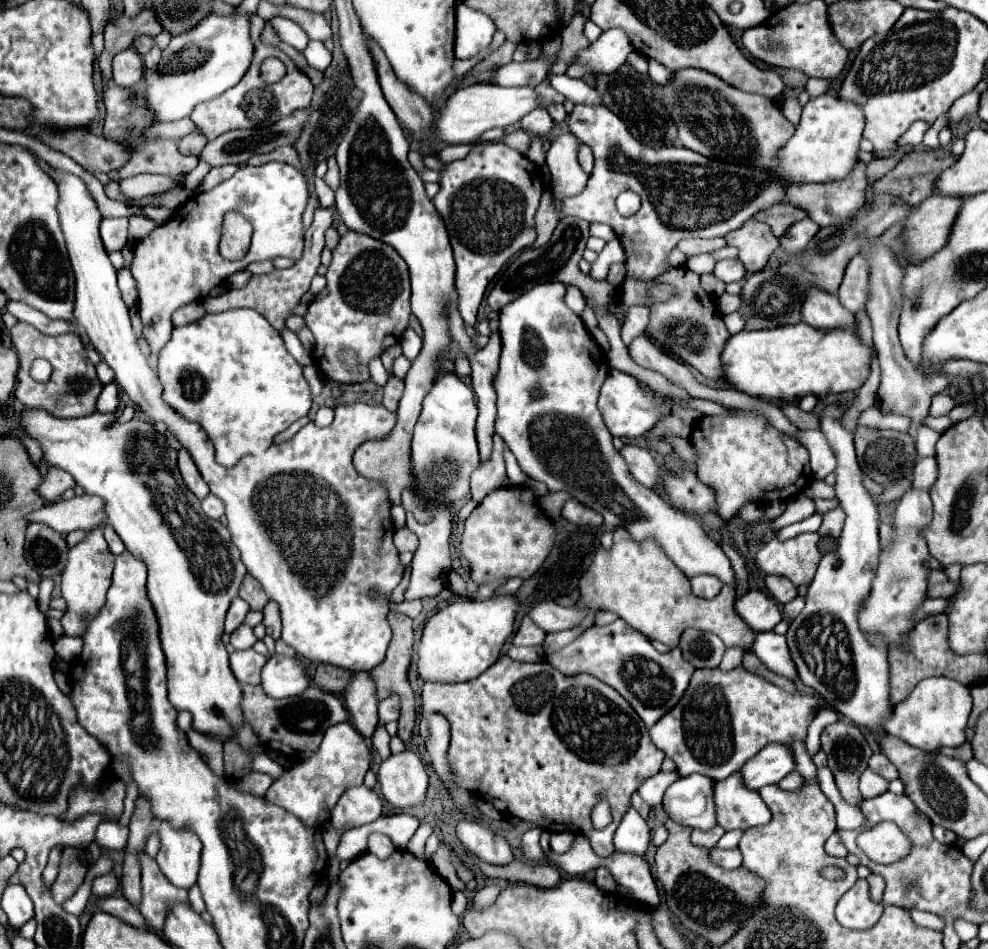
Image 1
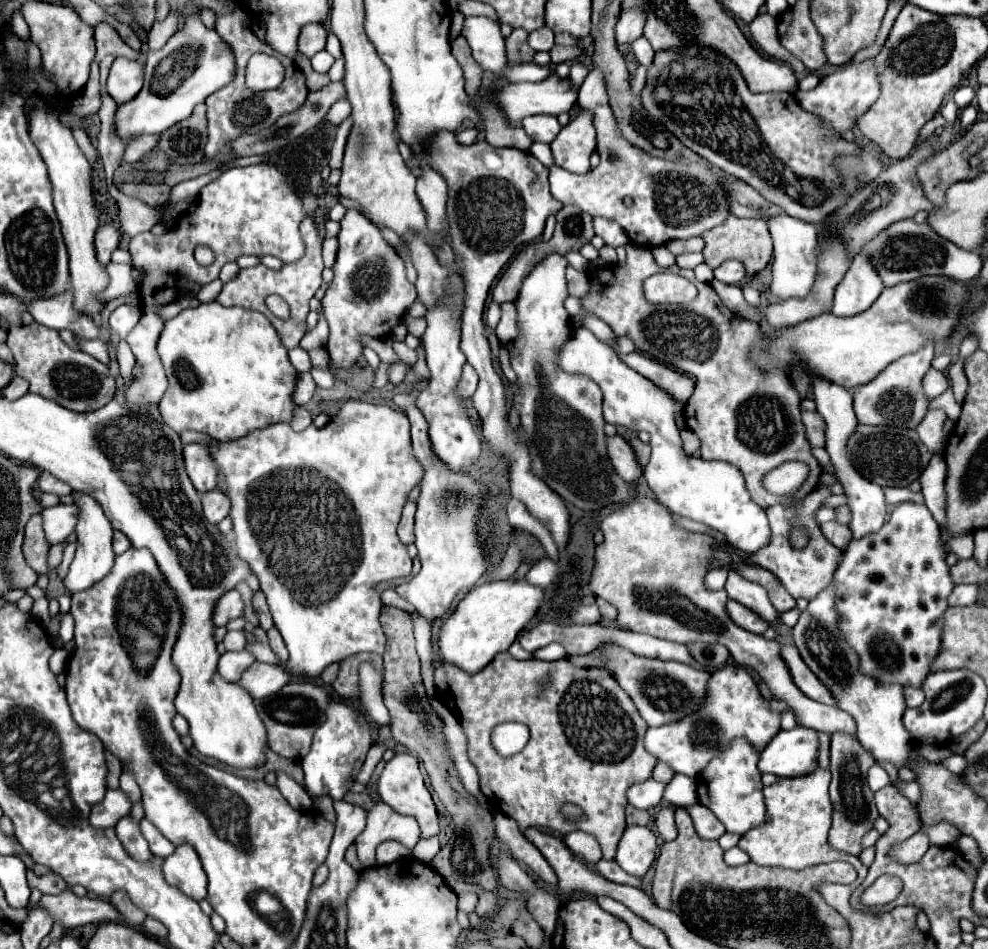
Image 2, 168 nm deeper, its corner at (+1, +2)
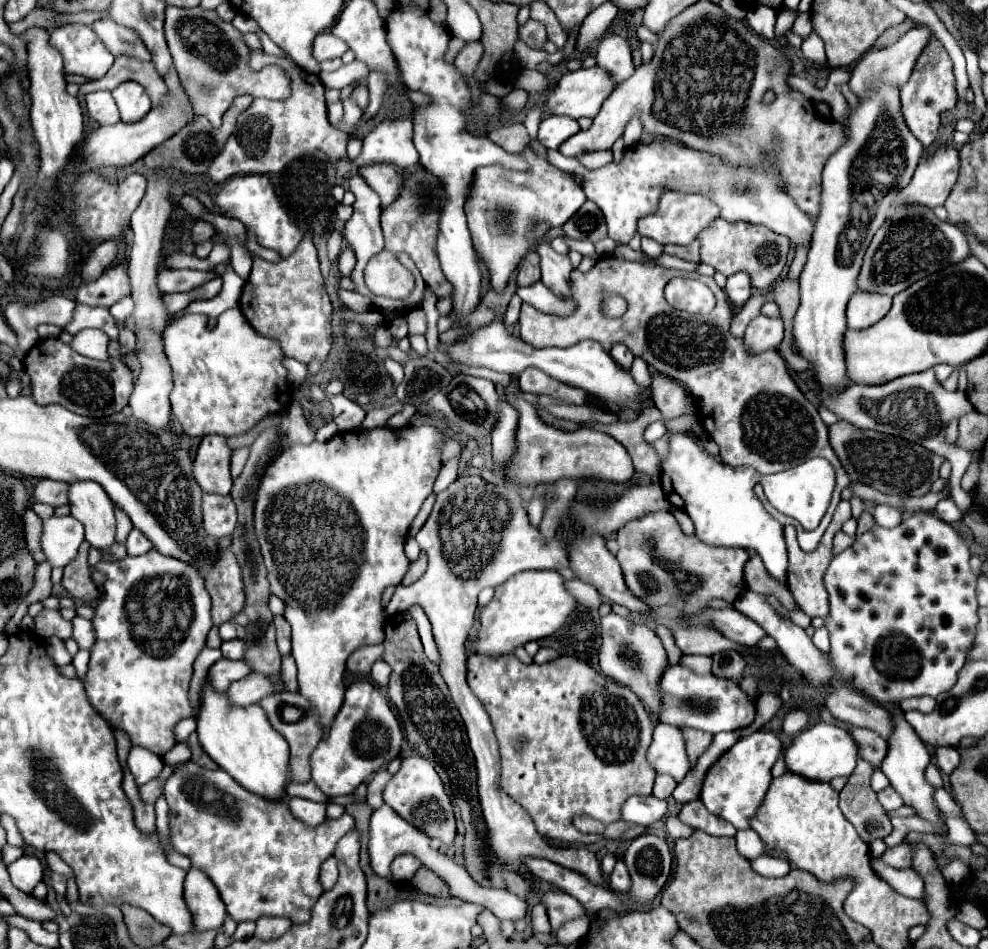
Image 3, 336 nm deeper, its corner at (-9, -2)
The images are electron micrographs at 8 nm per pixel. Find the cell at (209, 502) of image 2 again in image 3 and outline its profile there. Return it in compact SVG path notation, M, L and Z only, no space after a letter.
M204 494L202 496L202 526L208 536L224 538L236 528L236 504L230 496Z

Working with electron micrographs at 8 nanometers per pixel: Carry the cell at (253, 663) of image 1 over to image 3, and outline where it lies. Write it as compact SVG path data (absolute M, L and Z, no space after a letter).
M218 660L210 670L208 670L208 684L216 692L228 690L228 686L248 674L248 664L244 660Z

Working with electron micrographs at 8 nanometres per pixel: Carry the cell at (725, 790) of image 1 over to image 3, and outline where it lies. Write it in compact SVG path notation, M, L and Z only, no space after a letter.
M760 730L760 732L754 732L750 736L740 738L706 772L702 792L700 792L700 800L704 802L704 806L712 814L730 822L736 830L746 830L748 820L752 818L752 814L756 814L756 810L760 808L760 802L766 796L766 790L768 790L770 780L772 780L770 768L774 766L780 750L782 750L782 742L772 732L762 732Z

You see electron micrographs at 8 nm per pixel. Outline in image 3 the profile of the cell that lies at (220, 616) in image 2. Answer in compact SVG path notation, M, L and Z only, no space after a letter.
M230 550L220 552L204 580L212 598L212 622L216 626L230 622L244 608L244 584L234 554Z

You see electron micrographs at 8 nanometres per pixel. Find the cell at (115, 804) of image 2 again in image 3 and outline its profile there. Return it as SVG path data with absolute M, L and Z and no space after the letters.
M158 778L156 780L150 780L148 784L144 784L144 786L140 786L140 794L142 794L142 798L144 798L144 802L156 802L156 798L158 796L162 796L162 792L164 792L164 782L160 782Z

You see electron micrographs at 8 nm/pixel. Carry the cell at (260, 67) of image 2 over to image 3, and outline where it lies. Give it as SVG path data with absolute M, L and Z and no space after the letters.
M166 6L164 34L182 86L194 102L196 116L206 116L214 128L222 124L222 116L236 96L252 94L256 98L284 100L290 94L290 82L284 70L276 70L274 66L260 72L250 70L250 48L246 46L242 32L236 30L232 22L220 20L216 10L204 10L200 6Z

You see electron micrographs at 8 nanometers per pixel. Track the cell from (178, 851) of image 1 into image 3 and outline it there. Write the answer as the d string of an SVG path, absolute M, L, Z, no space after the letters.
M192 868L184 882L184 900L192 914L194 932L216 930L226 920L226 906L206 874Z

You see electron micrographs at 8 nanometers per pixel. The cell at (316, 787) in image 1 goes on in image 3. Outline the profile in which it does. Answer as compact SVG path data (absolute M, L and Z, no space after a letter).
M366 676L350 682L344 704L328 732L310 756L312 780L326 796L346 796L364 780L400 756L404 734L386 694Z

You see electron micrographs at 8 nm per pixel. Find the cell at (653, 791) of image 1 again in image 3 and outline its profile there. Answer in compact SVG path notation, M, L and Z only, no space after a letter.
M632 796L624 802L620 814L628 824L650 826L666 814L666 800L658 800L656 796Z

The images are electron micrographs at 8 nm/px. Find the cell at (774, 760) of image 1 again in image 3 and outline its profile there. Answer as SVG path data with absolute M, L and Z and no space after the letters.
M818 722L798 734L798 738L786 748L784 758L786 758L786 766L792 772L810 780L828 782L836 776L850 776L856 768L856 760L860 758L860 752L856 740L852 738L852 734L848 734L848 730L828 722Z

